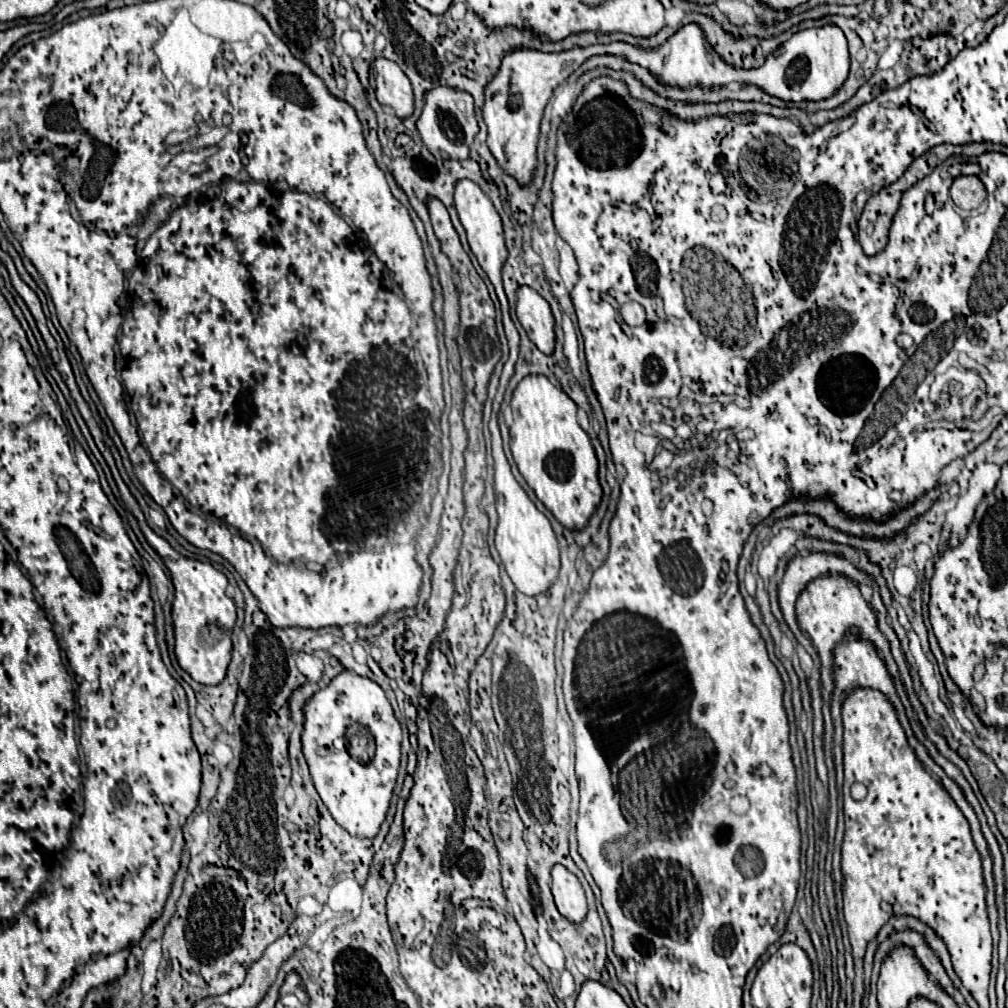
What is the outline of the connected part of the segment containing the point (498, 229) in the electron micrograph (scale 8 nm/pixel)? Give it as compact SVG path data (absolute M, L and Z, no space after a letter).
M459 180L455 184L455 208L457 208L457 214L459 214L459 220L463 224L463 228L467 230L467 240L469 240L469 246L479 262L479 266L485 270L485 274L489 276L491 284L495 286L495 292L497 292L497 298L501 302L501 312L503 312L503 328L505 328L505 336L509 340L509 348L511 348L511 354L509 354L509 360L505 362L503 366L503 374L501 374L501 382L509 382L513 372L515 372L515 362L517 362L517 356L519 356L519 334L515 330L515 324L511 322L509 318L509 304L507 304L507 298L505 298L505 292L503 292L503 282L501 282L501 270L503 270L503 264L507 260L507 248L505 248L505 238L503 238L503 222L501 222L501 216L497 214L495 206L491 204L491 200L483 194L483 190L471 182L471 180Z

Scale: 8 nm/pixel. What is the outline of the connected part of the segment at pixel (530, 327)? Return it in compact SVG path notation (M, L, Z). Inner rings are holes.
M529 286L519 288L517 318L525 328L529 340L543 352L553 354L555 350L555 318L549 304Z

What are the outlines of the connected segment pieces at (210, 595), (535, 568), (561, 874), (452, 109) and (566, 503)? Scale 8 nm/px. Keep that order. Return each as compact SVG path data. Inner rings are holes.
M11 272L9 276L11 276L13 288L15 288L17 294L25 300L27 308L31 310L33 318L37 320L37 328L39 329L46 346L51 350L51 354L53 354L55 368L57 368L57 372L61 374L61 378L65 380L65 384L69 386L69 392L71 392L73 400L77 402L77 408L79 409L81 416L83 416L95 444L110 468L119 489L122 502L130 512L133 512L133 516L137 518L137 522L139 522L139 526L141 526L141 530L143 530L143 534L145 534L145 538L147 538L147 542L149 542L151 548L163 558L163 564L165 564L165 566L169 568L169 572L171 572L171 580L173 580L173 586L175 586L175 600L173 600L171 616L173 616L173 626L175 626L175 654L177 654L179 666L181 666L195 682L201 682L201 684L207 684L207 686L219 684L219 682L223 680L223 676L227 674L227 668L229 668L229 662L231 662L231 650L233 650L231 634L233 634L233 626L235 626L235 620L237 620L235 602L225 594L225 592L227 592L227 578L225 578L225 574L221 574L219 570L215 570L209 562L199 562L199 560L183 558L181 554L177 554L177 552L167 544L167 540L163 540L161 536L157 536L157 534L149 528L149 524L145 522L143 512L141 512L137 500L135 500L131 491L123 481L113 455L104 443L103 433L96 420L92 417L88 404L85 404L85 400L81 398L81 393L79 388L77 388L77 383L69 360L65 360L65 356L63 356L61 352L57 352L57 343L47 327L47 319L43 310L41 310L41 302L39 302L39 298L37 298L37 294L17 276L17 272Z
M493 420L489 424L489 430L493 434L493 460L495 460L495 496L497 496L497 514L499 514L499 526L495 530L495 546L501 556L501 564L507 570L509 578L517 586L519 592L527 596L537 596L543 594L551 584L555 584L559 576L559 546L555 532L541 514L535 504L529 500L525 490L517 484L515 476L511 474L509 462L503 454L501 446L501 436L499 428Z
M557 864L551 870L553 884L551 892L555 896L557 910L571 922L581 922L587 916L587 900L581 882L565 866Z
M453 88L429 90L425 94L425 106L421 118L417 120L417 130L421 134L421 140L435 158L465 160L469 156L475 134L479 132L473 110L473 96L467 92L457 92Z
M527 376L519 382L511 400L513 410L513 426L511 426L511 452L515 464L525 478L525 482L533 488L535 496L543 502L543 506L565 526L571 530L579 530L587 526L591 512L599 506L603 498L603 490L597 478L597 456L593 444L585 430L577 422L577 404L555 384L551 384L545 376Z

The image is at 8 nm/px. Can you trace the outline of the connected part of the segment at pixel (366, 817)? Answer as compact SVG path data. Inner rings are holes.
M343 670L327 688L319 690L303 710L303 754L323 804L335 822L351 836L375 838L391 802L401 758L401 726L385 692L373 680ZM349 724L365 724L373 734L377 750L371 764L361 764L349 756L345 746L345 730Z

